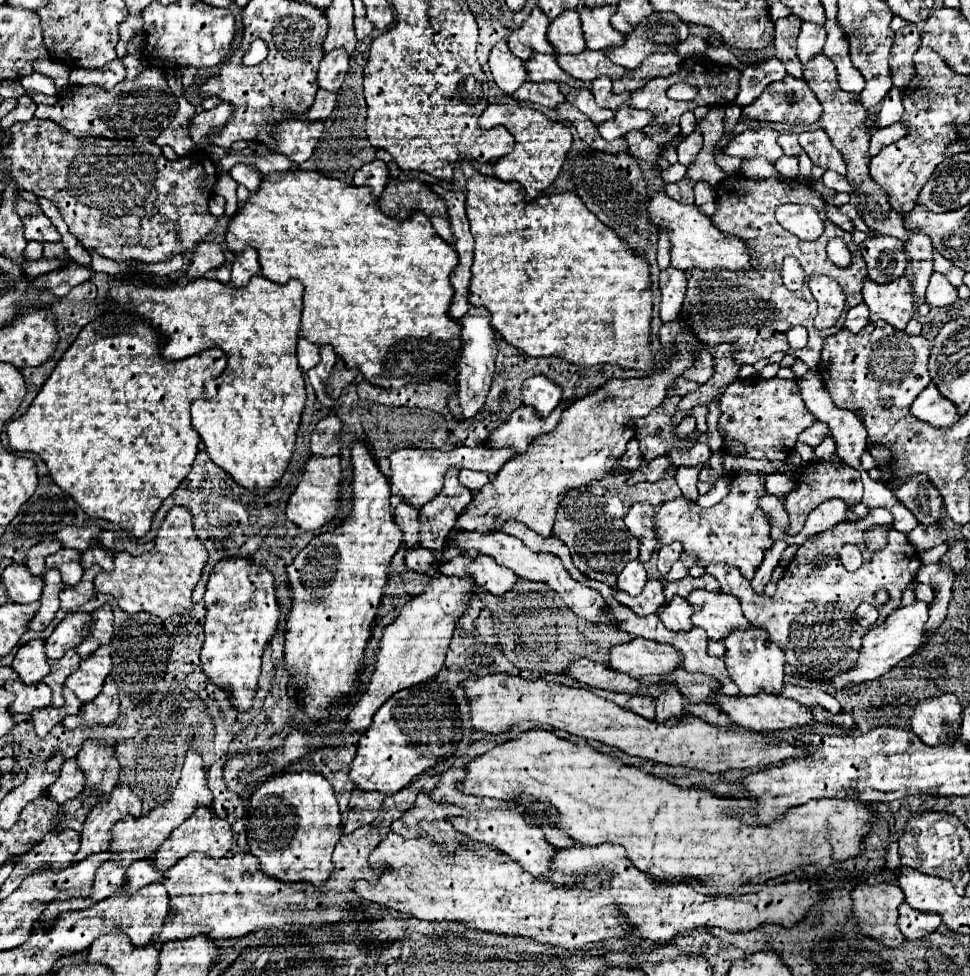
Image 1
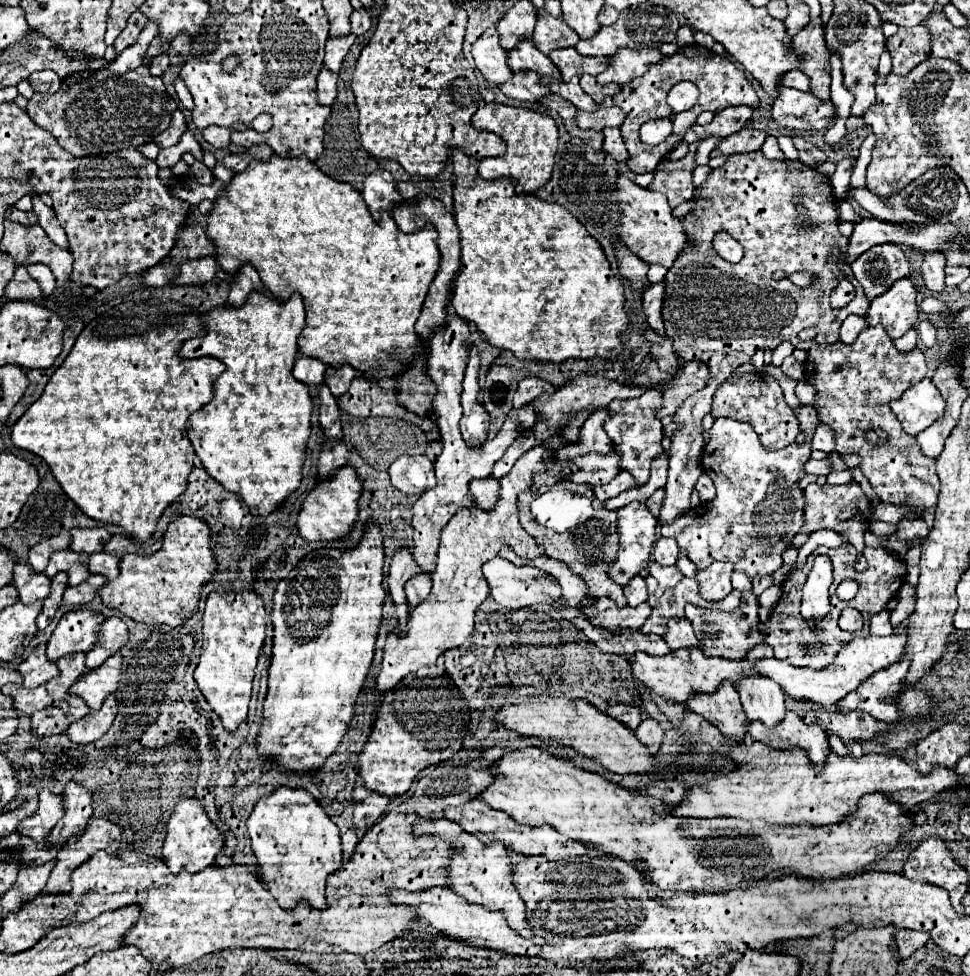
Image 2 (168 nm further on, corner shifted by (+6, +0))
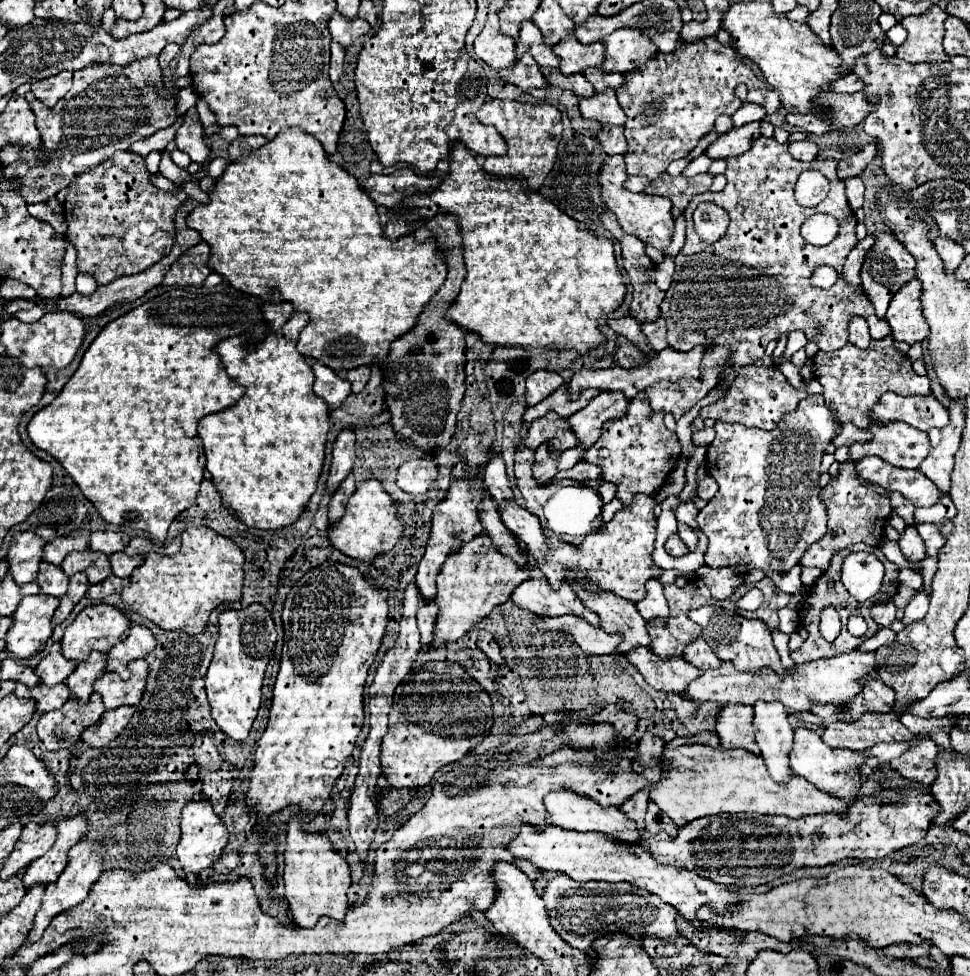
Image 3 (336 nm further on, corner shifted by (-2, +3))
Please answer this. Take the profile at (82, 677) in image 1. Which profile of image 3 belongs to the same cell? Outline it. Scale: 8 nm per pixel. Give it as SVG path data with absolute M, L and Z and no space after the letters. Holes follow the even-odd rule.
M132 662L128 666L132 676L124 682L116 672L104 674L100 682L96 682L96 692L102 696L106 710L116 710L116 706L138 706L144 692L146 692L146 676L148 676L148 662Z

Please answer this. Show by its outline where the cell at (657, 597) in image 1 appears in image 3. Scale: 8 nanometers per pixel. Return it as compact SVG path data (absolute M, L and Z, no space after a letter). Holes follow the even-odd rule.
M558 616L558 618L536 618L534 626L538 632L564 632L574 638L574 642L590 656L614 654L616 646L624 638L616 638L616 634L606 634L602 628L588 626L582 618L572 616Z

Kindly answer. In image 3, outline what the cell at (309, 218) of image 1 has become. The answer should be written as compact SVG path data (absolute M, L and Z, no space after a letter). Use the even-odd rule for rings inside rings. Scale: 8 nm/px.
M298 128L282 130L280 134L276 134L276 138L268 140L264 146L250 150L248 154L240 156L240 160L236 160L236 162L230 162L228 168L224 170L224 174L216 180L214 190L208 192L208 204L196 206L188 214L186 222L192 230L200 232L204 242L208 242L208 246L210 246L210 260L208 260L210 270L228 278L228 282L238 292L268 300L272 290L278 290L282 302L292 302L296 312L306 312L310 316L308 326L300 334L298 352L304 358L310 358L312 362L316 360L332 370L352 370L352 368L358 368L364 364L382 362L388 356L388 346L392 344L392 340L396 340L400 334L412 330L420 310L426 306L426 302L432 298L432 294L436 294L436 290L444 284L444 278L446 278L444 258L440 258L440 250L436 250L436 242L432 242L432 238L428 238L424 242L416 242L414 236L398 238L396 242L392 242L390 238L382 236L382 226L378 222L378 212L376 212L376 204L372 202L372 198L360 190L360 184L352 174L348 174L338 164L334 164L326 158L320 142L316 142L316 138L312 138L312 134L298 130Z

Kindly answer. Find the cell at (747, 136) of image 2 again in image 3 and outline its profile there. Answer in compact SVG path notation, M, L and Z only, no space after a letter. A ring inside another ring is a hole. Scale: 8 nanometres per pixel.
M752 122L740 128L732 128L730 132L718 136L704 154L708 154L708 158L712 160L726 160L730 156L738 156L744 154L746 150L750 150L752 142L756 142L756 138L760 136L760 124Z

